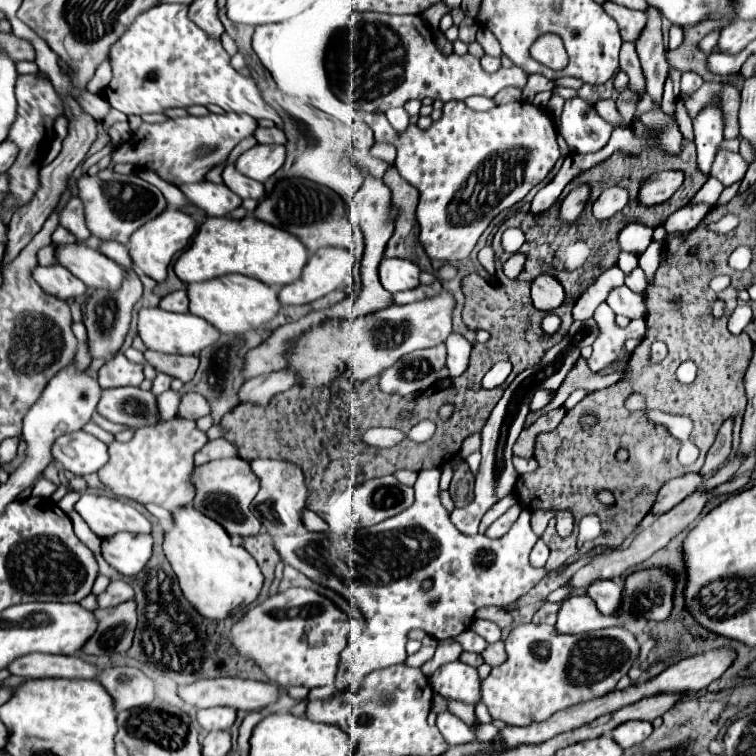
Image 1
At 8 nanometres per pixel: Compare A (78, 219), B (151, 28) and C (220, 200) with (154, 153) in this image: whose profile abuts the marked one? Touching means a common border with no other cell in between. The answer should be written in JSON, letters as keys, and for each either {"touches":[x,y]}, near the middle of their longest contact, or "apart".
{"A":"apart","B":{"touches":[242,112]},"C":{"touches":[192,182]}}

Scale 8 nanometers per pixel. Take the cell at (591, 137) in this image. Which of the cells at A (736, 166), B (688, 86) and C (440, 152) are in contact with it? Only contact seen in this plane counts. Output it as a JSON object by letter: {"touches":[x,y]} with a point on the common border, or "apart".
{"A":"apart","B":"apart","C":{"touches":[557,127]}}

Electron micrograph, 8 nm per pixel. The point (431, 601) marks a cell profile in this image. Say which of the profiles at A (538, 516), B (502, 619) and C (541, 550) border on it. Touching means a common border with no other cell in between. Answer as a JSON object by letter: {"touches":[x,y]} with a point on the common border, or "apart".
{"A":{"touches":[531,526]},"B":{"touches":[487,605]},"C":{"touches":[530,554]}}

